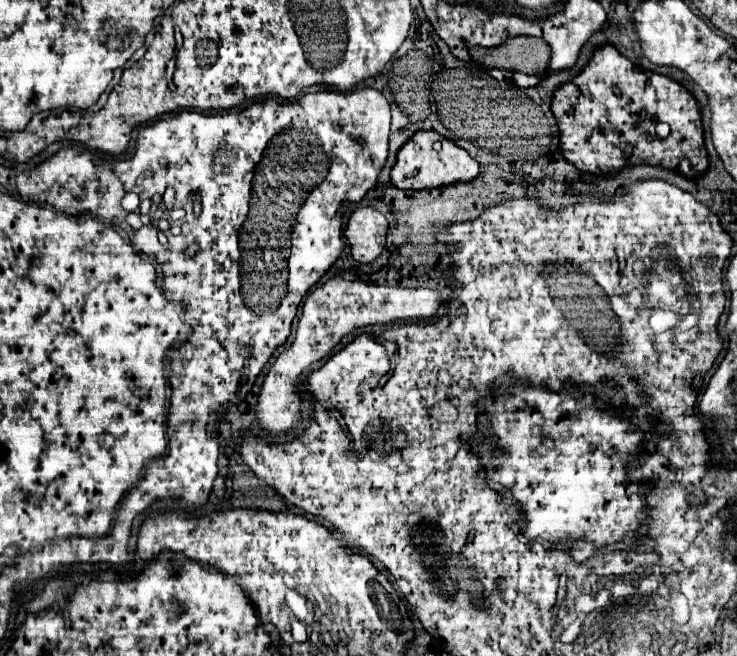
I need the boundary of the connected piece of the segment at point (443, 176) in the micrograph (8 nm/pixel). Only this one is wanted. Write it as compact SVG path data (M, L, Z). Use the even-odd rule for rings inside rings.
M416 132L398 152L398 160L390 172L390 182L402 190L424 190L438 188L454 182L468 182L480 174L480 164L452 140L436 132Z

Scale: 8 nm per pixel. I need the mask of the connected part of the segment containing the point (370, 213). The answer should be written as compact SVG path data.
M358 208L344 230L344 236L350 244L350 254L356 262L376 260L386 244L388 222L374 208Z

